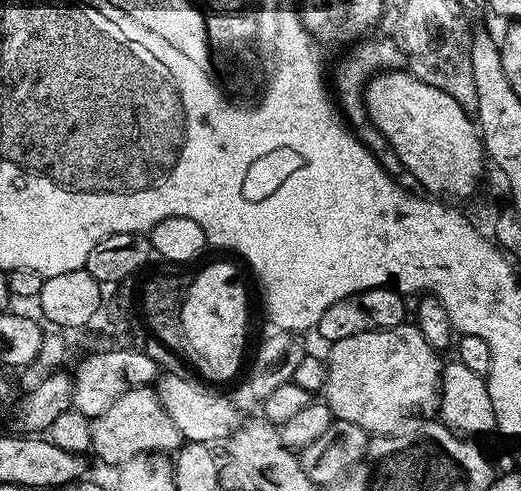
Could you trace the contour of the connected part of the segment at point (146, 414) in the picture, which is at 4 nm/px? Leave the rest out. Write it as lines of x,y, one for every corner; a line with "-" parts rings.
151,386
130,389
106,409
98,418
92,420
91,450
104,463
121,465
140,454
152,452
171,453
181,446
182,436
178,425
170,417
159,394

